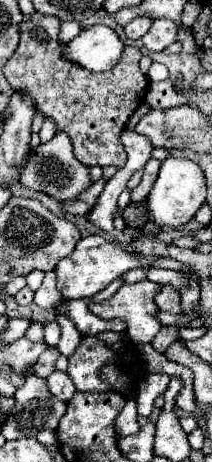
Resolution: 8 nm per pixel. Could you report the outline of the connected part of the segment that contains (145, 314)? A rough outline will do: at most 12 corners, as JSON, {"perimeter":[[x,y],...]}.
{"perimeter":[[158,283],[120,287],[102,303],[88,303],[102,319],[122,317],[132,343],[160,331],[154,303]]}

